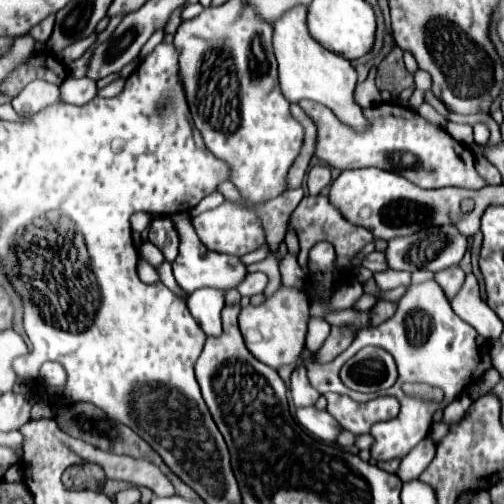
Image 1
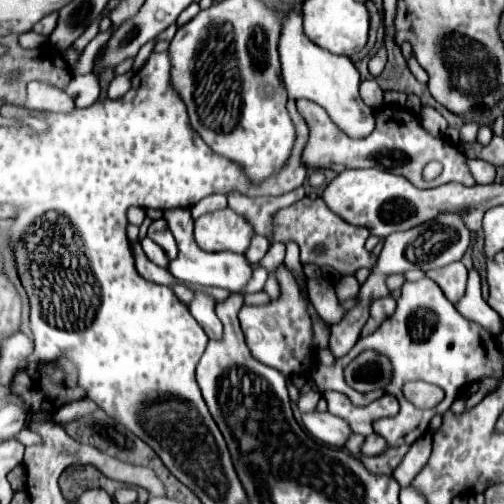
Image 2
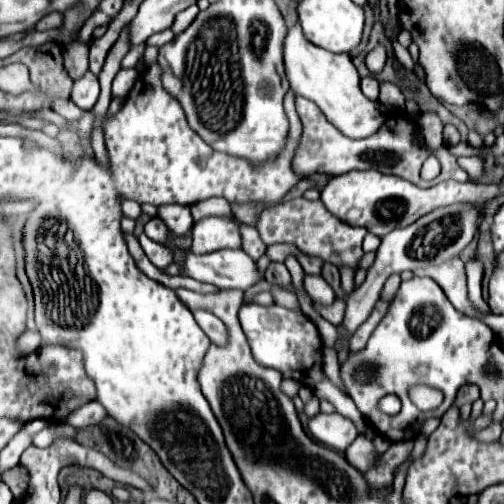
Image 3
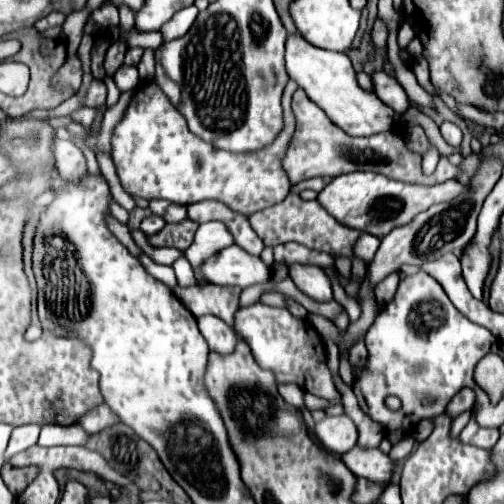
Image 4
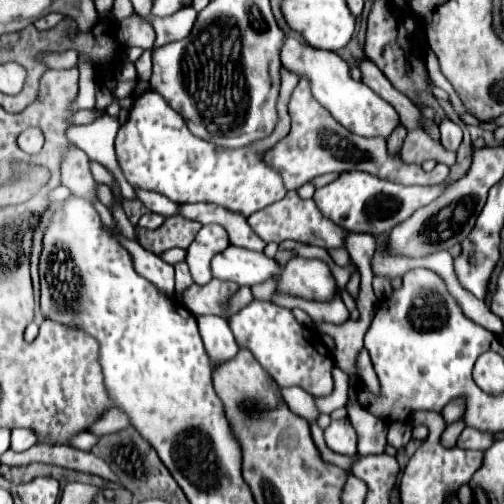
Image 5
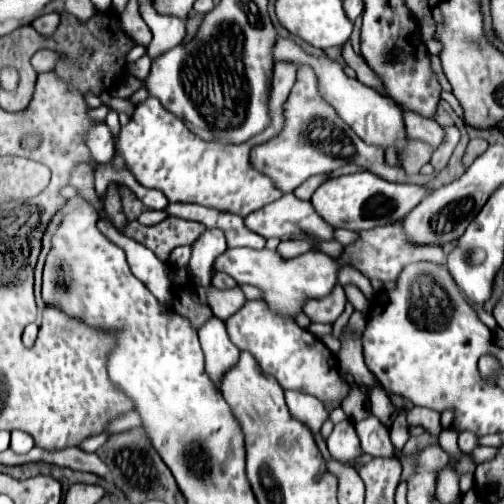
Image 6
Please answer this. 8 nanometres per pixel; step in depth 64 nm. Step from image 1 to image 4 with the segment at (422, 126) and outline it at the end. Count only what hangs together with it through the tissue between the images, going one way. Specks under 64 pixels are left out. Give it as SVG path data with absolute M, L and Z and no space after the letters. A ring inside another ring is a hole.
M304 90L294 92L292 108L296 114L296 136L292 138L292 148L288 148L288 156L284 156L284 168L288 168L288 176L292 176L292 184L298 184L300 180L308 180L314 176L340 176L348 174L352 170L370 170L384 174L394 180L402 180L408 184L440 184L446 180L458 180L460 168L450 164L446 156L440 156L438 168L432 176L424 176L420 172L420 160L422 156L418 152L412 152L406 146L406 136L400 128L392 128L368 138L352 138L338 126L334 126L328 116L304 94Z

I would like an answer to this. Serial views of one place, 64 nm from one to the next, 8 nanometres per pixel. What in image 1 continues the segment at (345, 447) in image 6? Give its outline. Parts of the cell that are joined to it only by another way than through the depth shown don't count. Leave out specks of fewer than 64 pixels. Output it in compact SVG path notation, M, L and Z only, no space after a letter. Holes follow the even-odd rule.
M306 406L306 408L298 408L296 416L298 416L298 422L306 430L310 430L316 438L320 438L324 442L334 442L336 432L340 432L340 426L328 414L328 410L318 410L316 406Z

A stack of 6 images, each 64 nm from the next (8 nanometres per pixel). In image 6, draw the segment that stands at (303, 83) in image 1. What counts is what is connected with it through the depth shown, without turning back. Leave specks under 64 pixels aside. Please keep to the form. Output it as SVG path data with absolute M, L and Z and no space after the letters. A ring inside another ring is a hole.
M280 38L276 42L276 50L274 50L276 60L282 62L292 62L296 66L310 66L318 78L318 90L320 96L336 110L336 114L364 140L364 142L372 142L378 144L382 148L388 146L396 146L398 152L404 150L404 144L408 140L406 132L404 132L404 124L402 124L402 116L400 116L400 108L396 108L396 104L392 104L392 100L388 100L386 96L380 96L378 92L372 92L372 88L360 84L356 78L348 78L344 74L344 66L338 64L336 60L332 60L330 56L322 54L308 54L304 52L294 40L288 38Z

